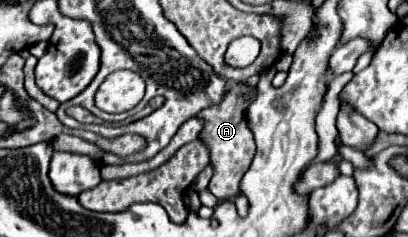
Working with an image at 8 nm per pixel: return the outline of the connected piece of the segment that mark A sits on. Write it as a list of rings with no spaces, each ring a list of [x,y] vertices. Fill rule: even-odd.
[[[231,84],[229,94],[223,98],[221,104],[211,106],[211,110],[201,112],[201,118],[205,120],[205,128],[199,138],[205,140],[207,146],[211,146],[211,162],[215,166],[215,174],[209,182],[209,190],[219,200],[231,200],[241,192],[239,184],[253,160],[255,142],[253,142],[251,130],[247,128],[247,118],[245,118],[245,110],[253,102],[253,98],[255,98],[255,88],[243,88],[241,84]],[[245,94],[249,94],[251,98],[247,100]]]

